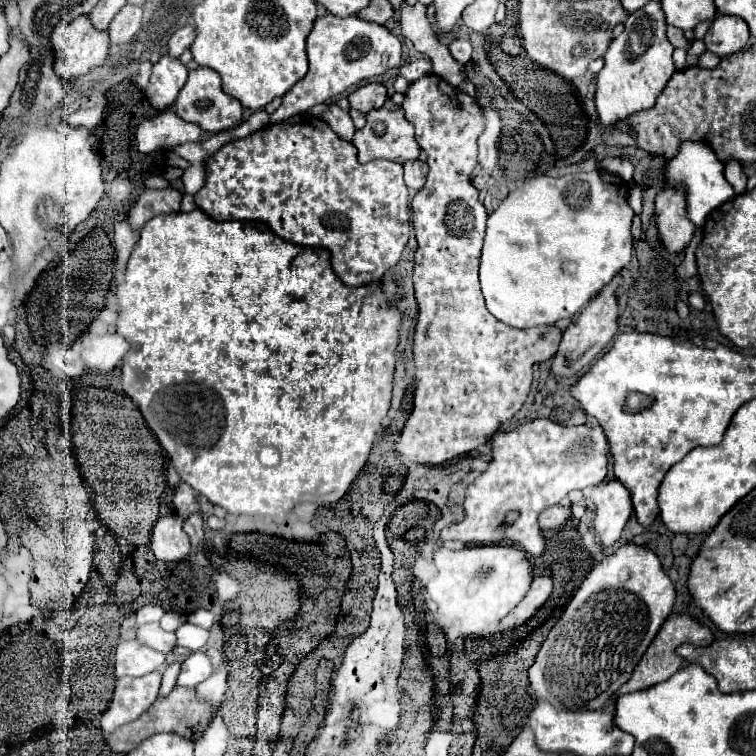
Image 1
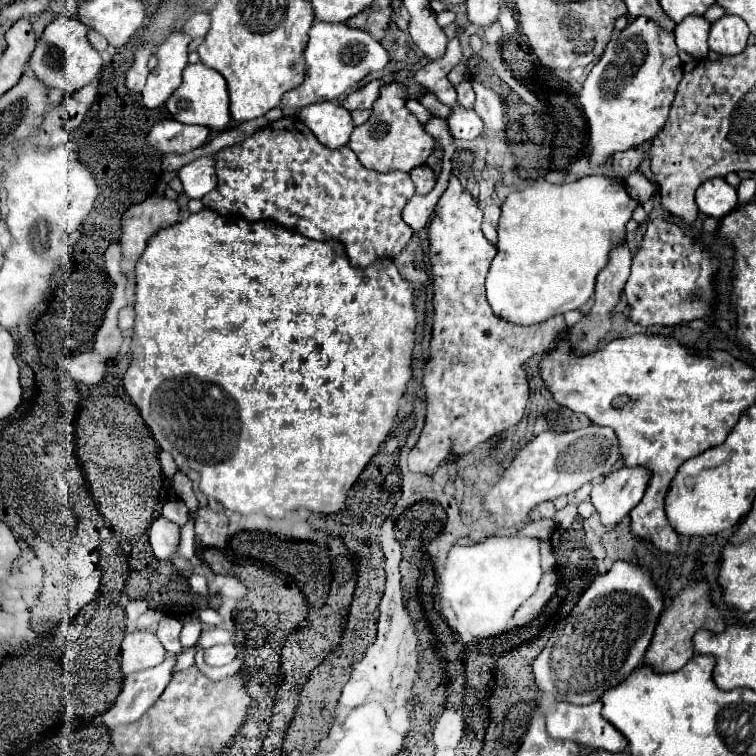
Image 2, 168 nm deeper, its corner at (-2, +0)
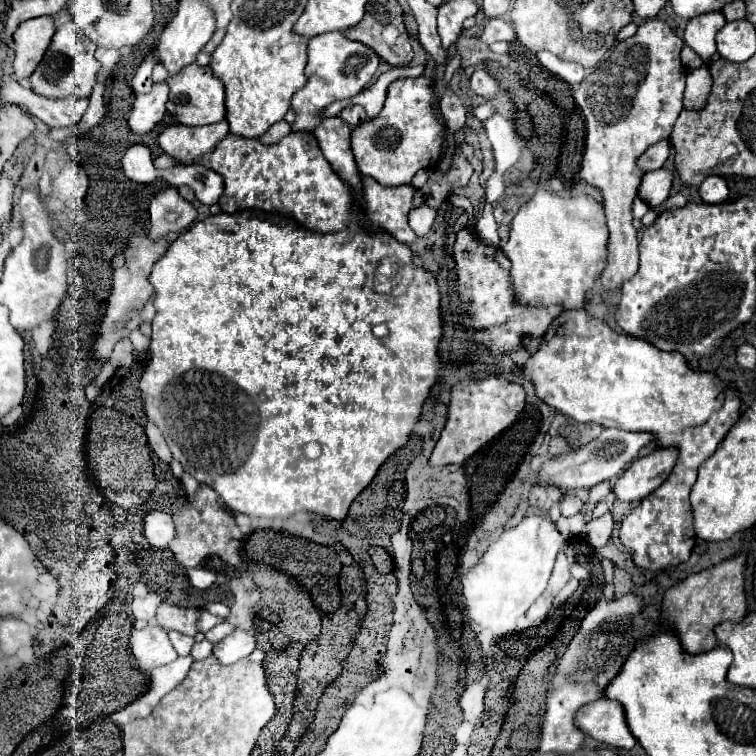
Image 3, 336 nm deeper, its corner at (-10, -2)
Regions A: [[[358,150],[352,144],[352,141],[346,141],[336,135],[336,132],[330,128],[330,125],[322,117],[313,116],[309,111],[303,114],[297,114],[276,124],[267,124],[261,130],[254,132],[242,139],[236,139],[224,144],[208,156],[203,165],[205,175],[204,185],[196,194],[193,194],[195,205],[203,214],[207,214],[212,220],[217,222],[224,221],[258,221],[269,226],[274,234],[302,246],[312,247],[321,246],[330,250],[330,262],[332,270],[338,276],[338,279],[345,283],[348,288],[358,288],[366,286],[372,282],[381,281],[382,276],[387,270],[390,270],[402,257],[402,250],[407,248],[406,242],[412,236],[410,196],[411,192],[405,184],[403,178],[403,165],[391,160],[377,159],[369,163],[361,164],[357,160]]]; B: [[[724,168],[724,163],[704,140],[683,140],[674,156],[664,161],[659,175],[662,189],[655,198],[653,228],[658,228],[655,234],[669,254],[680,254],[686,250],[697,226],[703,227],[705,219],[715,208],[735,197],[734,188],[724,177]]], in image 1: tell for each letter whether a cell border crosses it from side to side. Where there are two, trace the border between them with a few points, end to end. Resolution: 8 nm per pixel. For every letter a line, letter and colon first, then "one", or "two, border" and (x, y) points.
A: one
B: two, border (663, 184), (668, 182), (674, 188), (680, 188), (684, 192), (687, 217), (696, 226)

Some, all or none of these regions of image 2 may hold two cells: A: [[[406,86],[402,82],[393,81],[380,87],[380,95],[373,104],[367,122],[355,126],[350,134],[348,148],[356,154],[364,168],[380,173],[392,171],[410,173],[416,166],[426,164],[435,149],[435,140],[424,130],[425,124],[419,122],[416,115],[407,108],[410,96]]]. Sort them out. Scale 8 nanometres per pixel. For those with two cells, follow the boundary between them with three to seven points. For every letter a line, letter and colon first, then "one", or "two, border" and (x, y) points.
A: one

